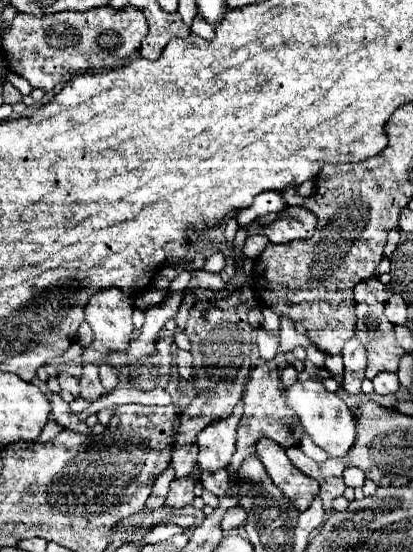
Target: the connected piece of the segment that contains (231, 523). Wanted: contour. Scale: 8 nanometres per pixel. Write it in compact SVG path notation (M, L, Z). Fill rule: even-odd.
M236 507L234 509L238 509L238 516L236 513L226 512L222 519L221 528L225 532L234 529L238 527L239 524L243 524L243 522L245 522L245 512L243 512L243 508Z

